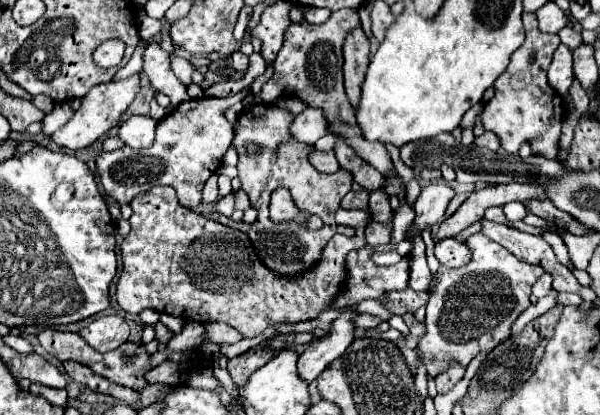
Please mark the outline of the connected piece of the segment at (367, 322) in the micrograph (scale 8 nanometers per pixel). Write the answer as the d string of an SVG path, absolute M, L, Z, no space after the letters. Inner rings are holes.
M368 313L361 314L354 320L356 328L376 328L380 323L382 323L380 317Z

